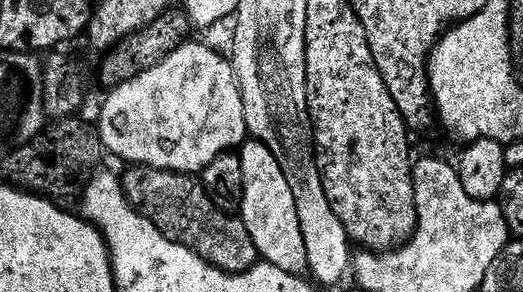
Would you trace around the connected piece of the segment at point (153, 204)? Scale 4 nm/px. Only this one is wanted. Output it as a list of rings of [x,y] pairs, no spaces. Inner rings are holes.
[[[149,168],[140,173],[139,177],[126,177],[126,187],[139,191],[138,207],[142,215],[149,217],[167,240],[193,250],[222,272],[247,272],[260,263],[257,246],[242,219],[215,205],[211,195],[203,189],[202,179],[191,174],[162,172],[160,168]]]

